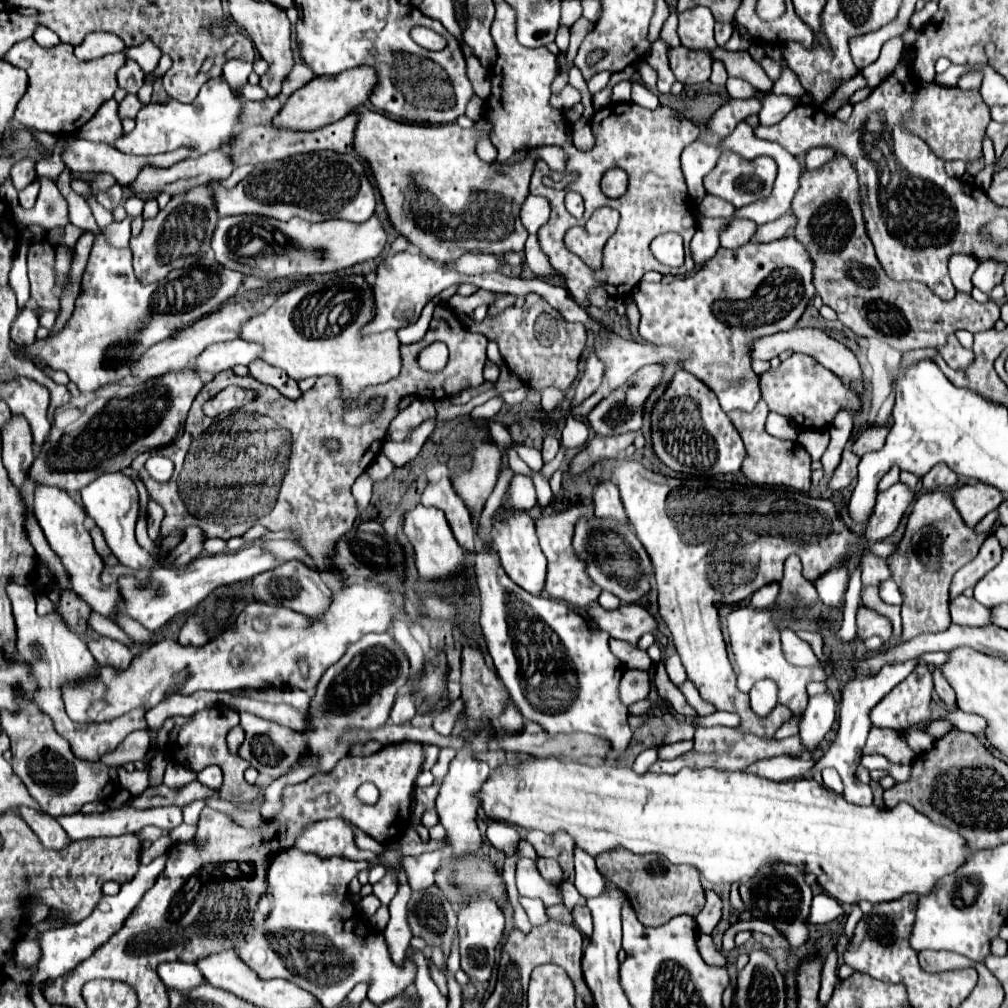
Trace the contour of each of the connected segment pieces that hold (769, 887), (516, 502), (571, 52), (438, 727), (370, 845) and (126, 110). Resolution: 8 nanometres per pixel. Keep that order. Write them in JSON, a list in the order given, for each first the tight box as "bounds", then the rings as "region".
[{"bounds":[739,861,813,949],"region":[[[783,861],[763,863],[759,867],[759,871],[747,883],[743,883],[739,889],[747,911],[753,913],[755,919],[775,925],[785,935],[785,939],[789,941],[789,945],[793,949],[799,949],[801,945],[805,945],[809,941],[807,917],[811,911],[813,893],[805,881],[805,873],[807,871],[801,865],[791,865],[791,863],[783,863]]]},{"bounds":[505,475,537,511],"region":[[[515,475],[511,479],[511,485],[509,485],[509,501],[505,507],[529,511],[535,505],[537,505],[537,495],[535,495],[535,487],[533,487],[531,477]]]},{"bounds":[567,19,591,65],"region":[[[579,19],[571,25],[571,43],[569,43],[569,49],[567,49],[567,63],[571,65],[573,63],[573,57],[577,55],[577,49],[581,45],[581,41],[585,39],[585,35],[591,31],[591,23],[587,19]]]},{"bounds":[432,698,463,736],"region":[[[458,698],[445,711],[435,715],[432,727],[443,736],[449,736],[455,726],[456,717],[463,710],[463,700]]]},{"bounds":[351,825,383,853],"region":[[[351,825],[351,829],[353,829],[353,835],[355,835],[355,843],[357,843],[357,847],[359,849],[369,849],[369,851],[373,851],[373,853],[383,853],[383,845],[381,843],[377,843],[375,839],[371,839],[367,833],[363,833],[361,829],[357,829],[355,825]]]},{"bounds":[119,95,141,119],"region":[[[127,95],[127,97],[119,103],[119,117],[121,117],[121,119],[127,119],[127,117],[135,119],[135,115],[137,115],[139,109],[141,109],[141,103],[139,103],[137,95]]]}]

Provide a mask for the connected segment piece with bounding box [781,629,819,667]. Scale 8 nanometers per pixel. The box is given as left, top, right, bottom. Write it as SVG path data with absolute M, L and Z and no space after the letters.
M785 629L781 635L781 643L783 643L783 651L785 657L789 659L789 663L793 665L817 665L817 657L813 653L813 649L809 647L809 643L805 643L803 639L799 639L791 629Z

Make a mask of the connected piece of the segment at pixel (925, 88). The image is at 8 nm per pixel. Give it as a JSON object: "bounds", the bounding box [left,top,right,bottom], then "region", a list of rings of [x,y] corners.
{"bounds":[909,83,991,163],"region":[[[923,83],[913,95],[913,119],[909,127],[913,133],[927,141],[929,149],[941,159],[963,159],[967,163],[981,157],[981,139],[985,135],[987,123],[991,121],[989,107],[983,103],[979,91],[961,91],[959,87],[947,89],[937,83]]]}

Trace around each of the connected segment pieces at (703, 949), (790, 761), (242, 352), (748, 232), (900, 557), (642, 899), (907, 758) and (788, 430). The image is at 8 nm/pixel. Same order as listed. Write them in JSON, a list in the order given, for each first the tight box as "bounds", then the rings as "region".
[{"bounds":[697,933,725,967],"region":[[[705,933],[697,935],[697,949],[699,949],[699,955],[703,957],[705,963],[725,967],[725,957],[723,957],[721,951],[717,951],[717,949],[713,947],[713,941],[711,941],[709,935],[705,935]]]},{"bounds":[745,755,813,781],"region":[[[781,755],[781,757],[757,761],[757,763],[749,765],[745,771],[753,773],[753,775],[759,775],[763,779],[769,779],[769,781],[789,781],[789,779],[803,777],[811,769],[811,765],[813,763],[803,761],[799,757]]]},{"bounds":[193,339,263,375],"region":[[[235,339],[233,343],[217,343],[201,355],[201,359],[195,359],[193,367],[201,371],[201,375],[217,375],[219,371],[233,369],[235,365],[251,365],[253,361],[261,359],[263,347],[259,343]]]},{"bounds":[719,217,757,249],"region":[[[729,217],[727,227],[723,227],[719,231],[721,247],[737,249],[737,247],[745,245],[747,241],[751,241],[755,229],[757,229],[757,225],[753,221],[749,221],[749,219],[737,219],[737,217],[733,219],[733,217]]]},{"bounds":[887,495,985,641],"region":[[[947,495],[947,515],[943,519],[933,519],[931,523],[921,525],[919,529],[907,529],[905,537],[895,543],[895,551],[887,557],[887,565],[891,569],[891,579],[899,585],[901,593],[903,593],[903,641],[909,641],[917,635],[923,633],[939,633],[945,631],[951,625],[951,617],[949,617],[949,585],[953,575],[967,565],[969,561],[975,559],[981,543],[985,541],[983,533],[977,533],[973,527],[965,525],[965,521],[961,519],[953,499]]]},{"bounds":[597,847,705,927],"region":[[[617,847],[597,855],[597,867],[625,891],[639,921],[645,927],[659,927],[677,915],[695,917],[705,905],[697,869],[691,865],[673,865],[665,855],[635,855],[623,847]]]},{"bounds":[863,727,915,765],"region":[[[871,727],[869,731],[863,755],[873,755],[873,753],[879,753],[887,757],[891,763],[901,763],[901,765],[911,765],[915,759],[915,753],[907,747],[903,733],[883,727]]]},{"bounds":[765,413,797,439],"region":[[[769,413],[765,423],[765,430],[779,439],[797,439],[797,425],[791,419],[781,417],[779,413]]]}]

